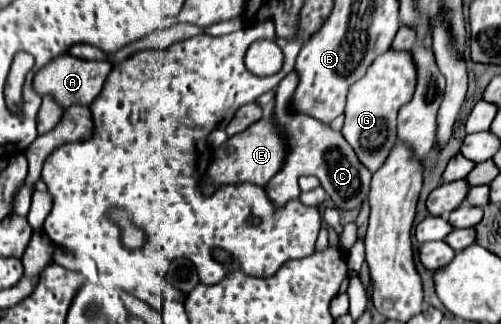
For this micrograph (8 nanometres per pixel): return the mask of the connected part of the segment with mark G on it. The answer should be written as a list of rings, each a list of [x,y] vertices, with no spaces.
[[[388,50],[380,54],[364,78],[360,78],[346,98],[344,126],[342,136],[354,148],[358,160],[370,170],[376,172],[388,158],[392,146],[396,144],[396,116],[400,106],[408,104],[416,86],[416,70],[410,60],[410,52]]]

